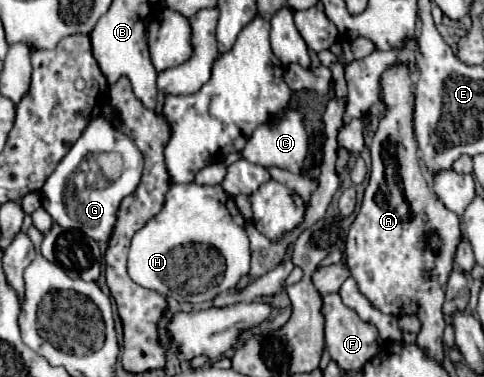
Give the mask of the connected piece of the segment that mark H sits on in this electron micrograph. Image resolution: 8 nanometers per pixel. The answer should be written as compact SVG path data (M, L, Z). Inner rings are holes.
M171 184L163 210L153 216L131 240L129 248L129 276L143 288L155 290L163 296L171 296L177 302L211 302L221 292L237 286L237 282L249 272L249 238L245 234L245 220L235 208L233 198L221 186Z

